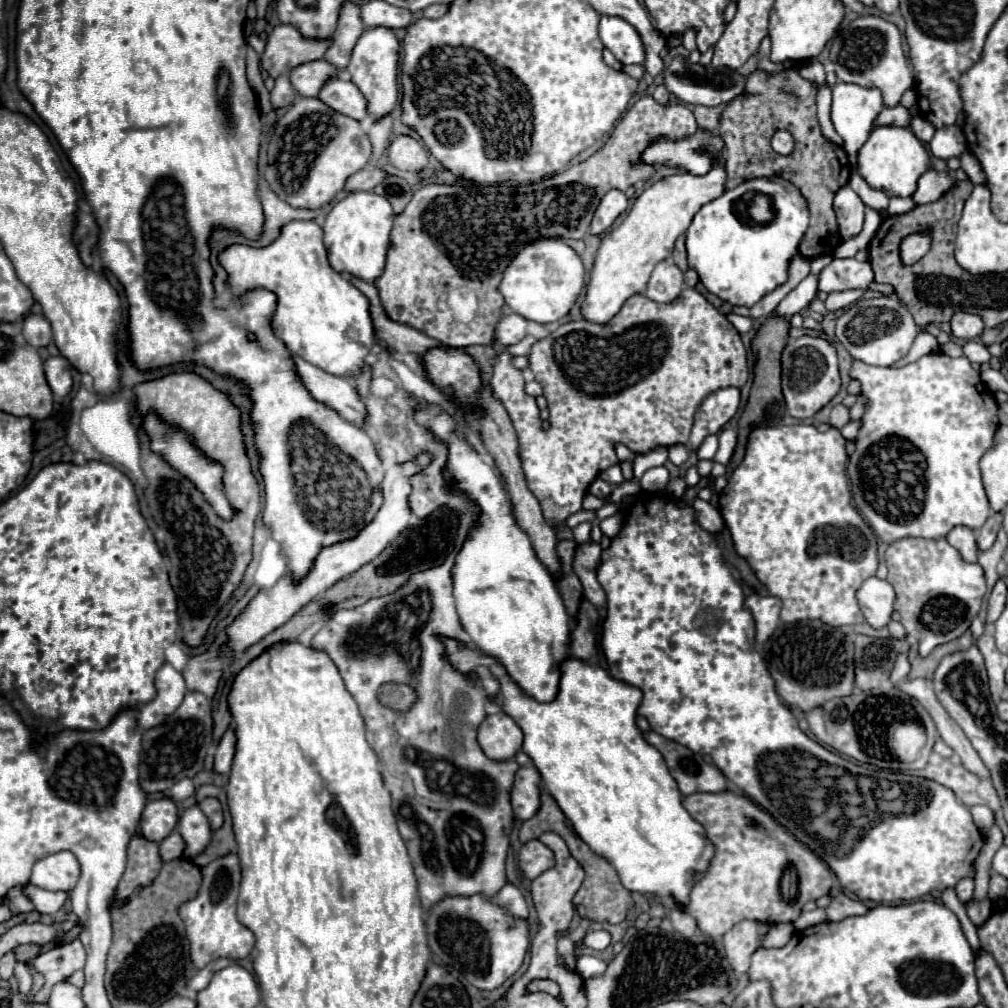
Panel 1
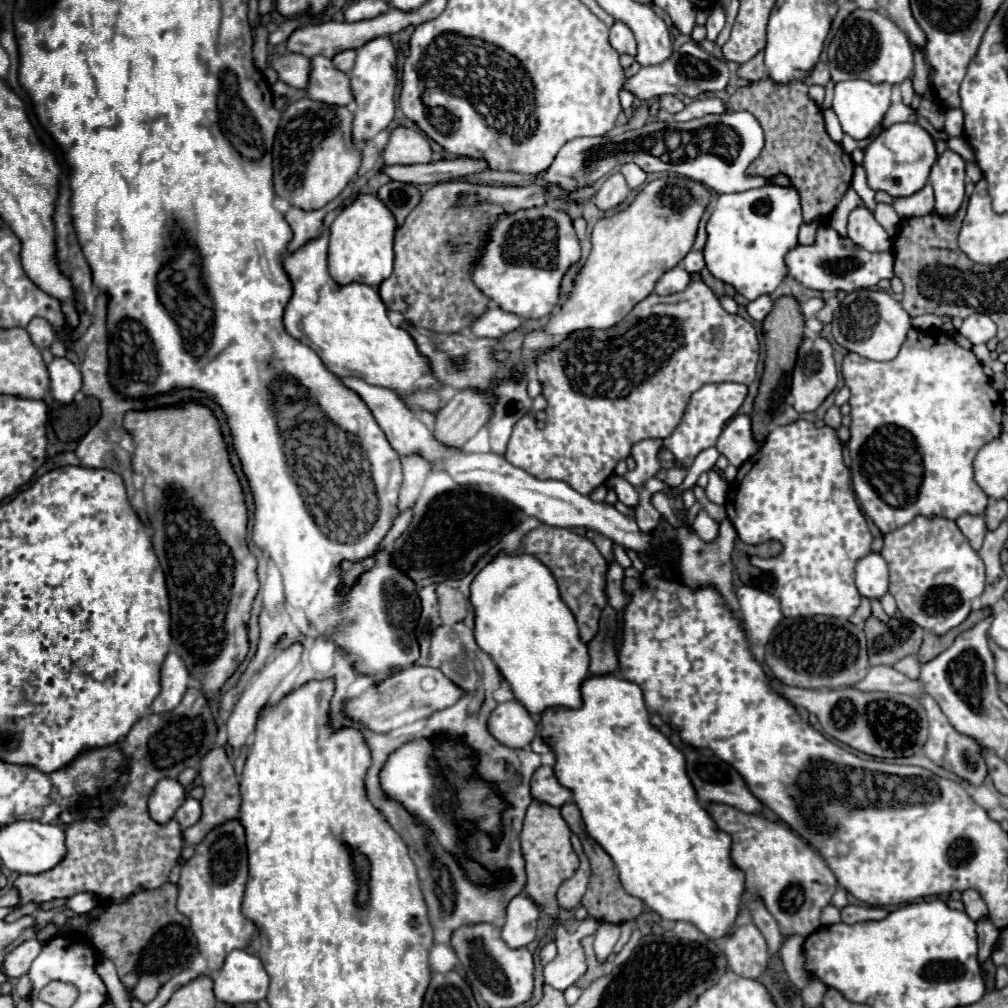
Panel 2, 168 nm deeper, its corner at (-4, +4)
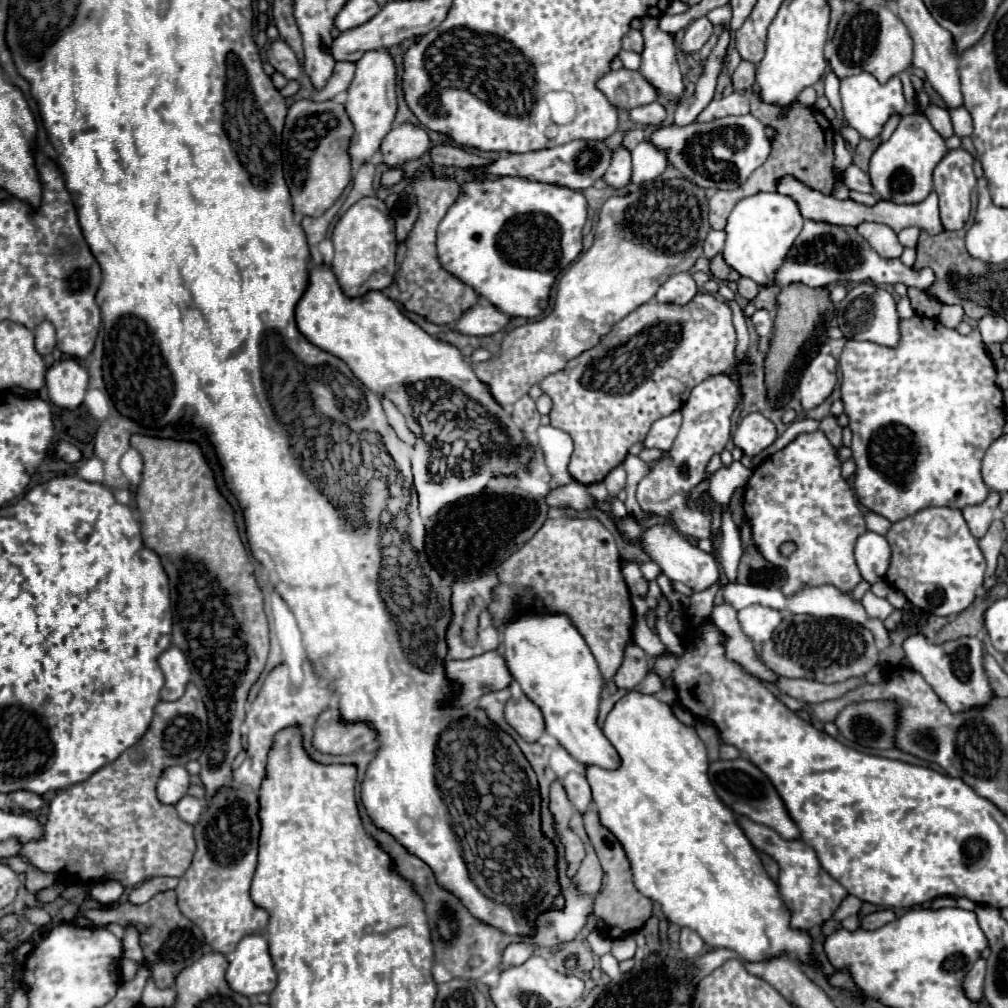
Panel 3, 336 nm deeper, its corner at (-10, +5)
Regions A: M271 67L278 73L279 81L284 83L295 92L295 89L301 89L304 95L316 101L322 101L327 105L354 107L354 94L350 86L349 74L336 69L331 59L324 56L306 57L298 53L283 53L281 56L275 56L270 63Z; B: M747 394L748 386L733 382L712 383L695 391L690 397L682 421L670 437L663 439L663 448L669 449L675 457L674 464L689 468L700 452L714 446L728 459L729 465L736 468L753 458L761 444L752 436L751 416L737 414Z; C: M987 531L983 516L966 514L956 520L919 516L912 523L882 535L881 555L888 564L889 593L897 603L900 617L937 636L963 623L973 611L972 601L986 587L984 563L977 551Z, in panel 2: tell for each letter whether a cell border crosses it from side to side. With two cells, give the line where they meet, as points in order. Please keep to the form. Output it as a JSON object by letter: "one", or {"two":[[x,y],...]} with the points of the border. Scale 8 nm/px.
{"A":{"two":[[311,58],[309,82],[307,88],[302,91]]},"B":{"two":[[736,414],[723,426],[717,436],[715,445]]},"C":{"two":[[955,520],[954,522],[959,531],[976,551]]}}

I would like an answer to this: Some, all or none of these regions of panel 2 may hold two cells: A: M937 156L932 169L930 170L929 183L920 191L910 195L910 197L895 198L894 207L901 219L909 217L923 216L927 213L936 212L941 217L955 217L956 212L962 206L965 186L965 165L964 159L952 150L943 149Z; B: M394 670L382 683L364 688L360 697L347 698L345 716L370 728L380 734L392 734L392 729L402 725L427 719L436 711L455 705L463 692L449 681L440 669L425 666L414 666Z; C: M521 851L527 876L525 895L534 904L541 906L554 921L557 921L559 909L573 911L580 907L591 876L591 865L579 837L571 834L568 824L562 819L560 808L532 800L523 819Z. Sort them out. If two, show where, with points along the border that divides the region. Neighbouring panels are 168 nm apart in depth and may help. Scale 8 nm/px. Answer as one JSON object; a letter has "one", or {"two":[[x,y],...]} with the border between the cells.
{"A":{"two":[[929,182],[934,195],[934,211]]},"B":"one","C":{"two":[[571,834],[570,844],[579,862],[577,868],[555,892],[554,896],[559,908]]}}

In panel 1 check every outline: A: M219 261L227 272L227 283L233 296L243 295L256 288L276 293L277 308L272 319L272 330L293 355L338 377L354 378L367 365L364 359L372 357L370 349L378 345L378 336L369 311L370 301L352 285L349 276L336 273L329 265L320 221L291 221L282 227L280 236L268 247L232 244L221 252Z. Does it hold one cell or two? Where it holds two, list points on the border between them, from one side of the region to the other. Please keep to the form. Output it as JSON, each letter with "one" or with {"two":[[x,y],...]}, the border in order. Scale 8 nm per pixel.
{"A":"one"}

